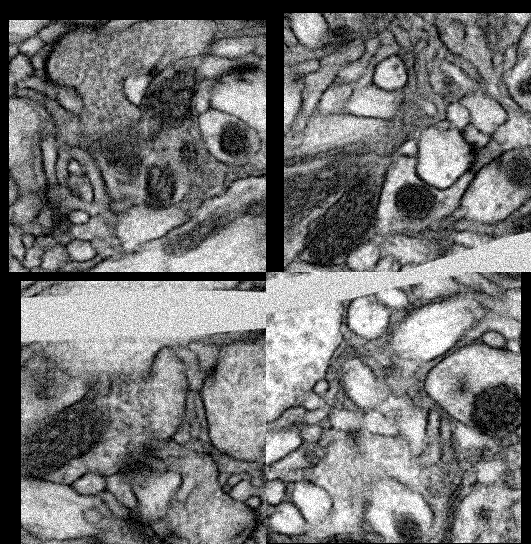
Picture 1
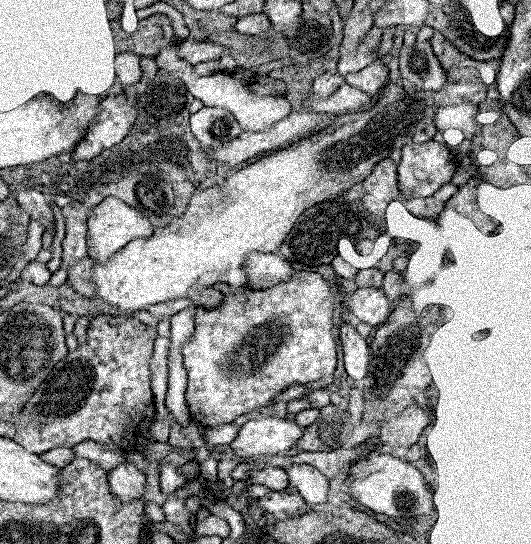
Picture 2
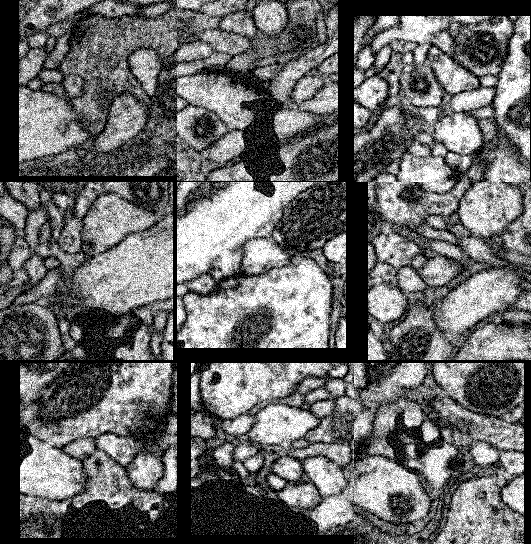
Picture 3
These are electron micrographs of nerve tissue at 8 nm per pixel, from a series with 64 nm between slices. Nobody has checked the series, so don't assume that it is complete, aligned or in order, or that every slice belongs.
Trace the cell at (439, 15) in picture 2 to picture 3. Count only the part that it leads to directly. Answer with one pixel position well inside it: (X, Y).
(442, 40)

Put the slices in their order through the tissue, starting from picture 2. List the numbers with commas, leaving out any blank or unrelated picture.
2, 3, 1

